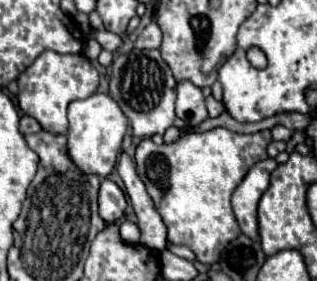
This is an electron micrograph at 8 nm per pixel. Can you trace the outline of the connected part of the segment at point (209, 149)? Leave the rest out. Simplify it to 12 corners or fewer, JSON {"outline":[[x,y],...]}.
{"outline":[[271,131],[143,139],[137,175],[205,265],[241,235],[231,195]]}

